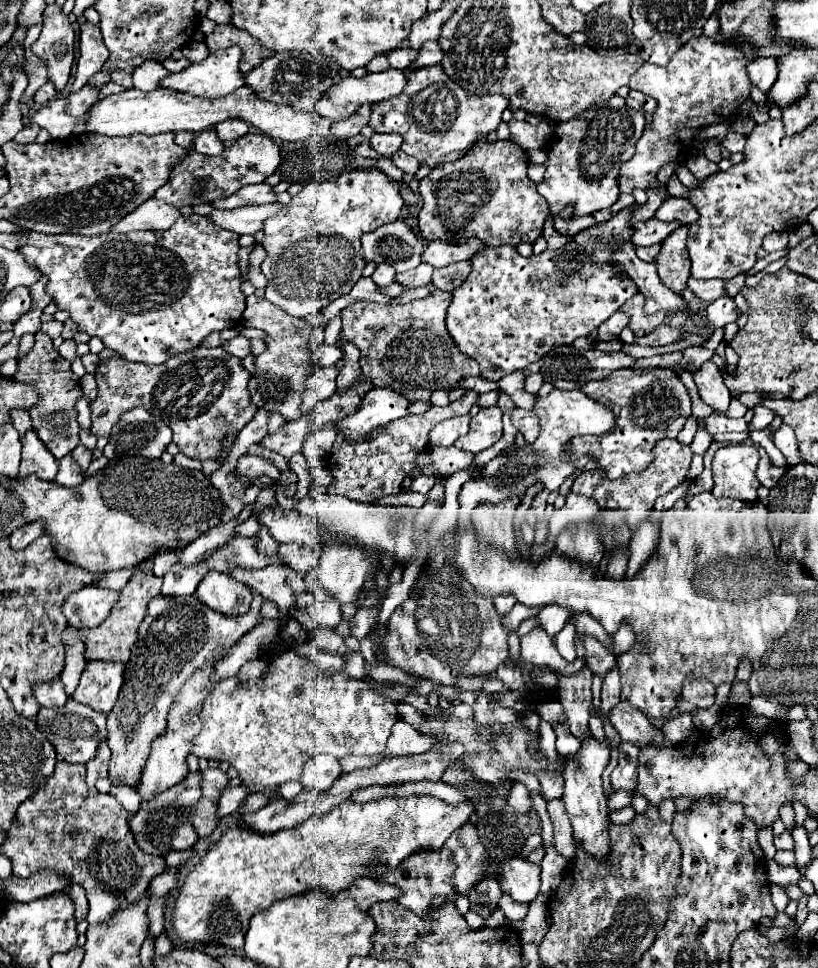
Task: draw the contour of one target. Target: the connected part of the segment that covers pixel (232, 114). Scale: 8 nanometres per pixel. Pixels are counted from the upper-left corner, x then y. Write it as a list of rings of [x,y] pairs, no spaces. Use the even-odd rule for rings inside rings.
[[[241,87],[225,97],[217,99],[199,99],[189,97],[187,93],[173,93],[171,89],[155,89],[155,91],[139,91],[129,89],[119,95],[111,95],[99,103],[95,103],[89,111],[87,121],[87,133],[103,133],[103,135],[133,135],[133,133],[147,133],[157,135],[165,131],[193,131],[201,133],[209,127],[215,127],[217,123],[225,119],[241,119],[255,129],[259,129],[263,135],[281,139],[281,141],[303,141],[309,135],[317,135],[315,121],[309,113],[301,113],[291,109],[289,105],[277,105],[271,101],[261,101],[253,97],[253,91],[247,87]]]

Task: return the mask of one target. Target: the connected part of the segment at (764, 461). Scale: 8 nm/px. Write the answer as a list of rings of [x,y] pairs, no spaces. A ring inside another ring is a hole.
[[[755,444],[759,455],[761,455],[761,459],[759,459],[759,464],[757,467],[757,479],[761,485],[765,485],[765,487],[773,487],[775,483],[777,483],[777,479],[785,473],[785,469],[779,469],[779,467],[773,467],[771,463],[769,463],[769,457],[767,457],[767,453],[758,447],[759,445]]]

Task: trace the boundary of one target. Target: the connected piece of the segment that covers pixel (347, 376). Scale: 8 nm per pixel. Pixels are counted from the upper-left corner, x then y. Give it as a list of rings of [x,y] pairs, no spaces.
[[[343,335],[337,337],[337,345],[341,345],[341,351],[343,351],[343,369],[337,377],[337,391],[347,391],[349,387],[355,385],[357,377],[361,375],[361,369],[359,369],[359,357],[361,357],[361,351],[355,349],[353,343],[349,343]]]

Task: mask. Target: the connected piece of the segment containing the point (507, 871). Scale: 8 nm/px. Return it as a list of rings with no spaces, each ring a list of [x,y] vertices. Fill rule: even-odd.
[[[507,857],[499,863],[495,879],[503,893],[509,893],[517,903],[531,903],[541,887],[541,867],[523,861],[521,857]]]

